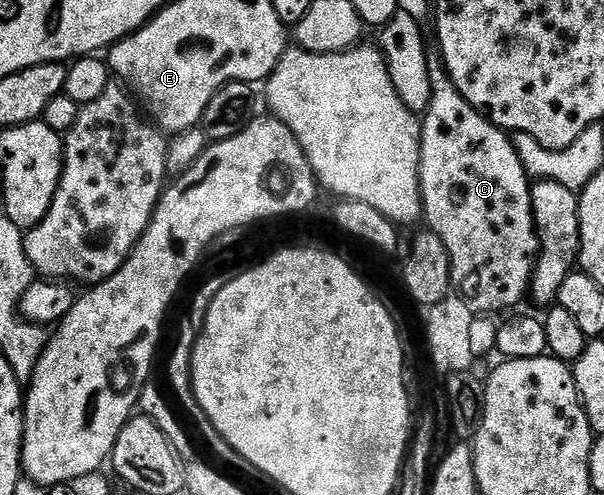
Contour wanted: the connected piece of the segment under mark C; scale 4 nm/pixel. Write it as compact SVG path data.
M429 52L428 70L430 71L430 83L432 84L432 98L428 104L428 110L422 114L420 127L420 197L424 201L423 224L428 224L425 226L442 241L442 247L446 249L448 262L452 268L452 284L455 292L463 297L474 315L512 309L523 297L527 298L529 296L532 283L532 267L538 252L536 224L532 218L532 185L530 184L530 178L524 169L522 159L518 157L518 151L514 147L511 136L505 130L499 129L494 122L481 115L456 90L456 85L448 76L448 71L444 68L444 59L439 52Z

